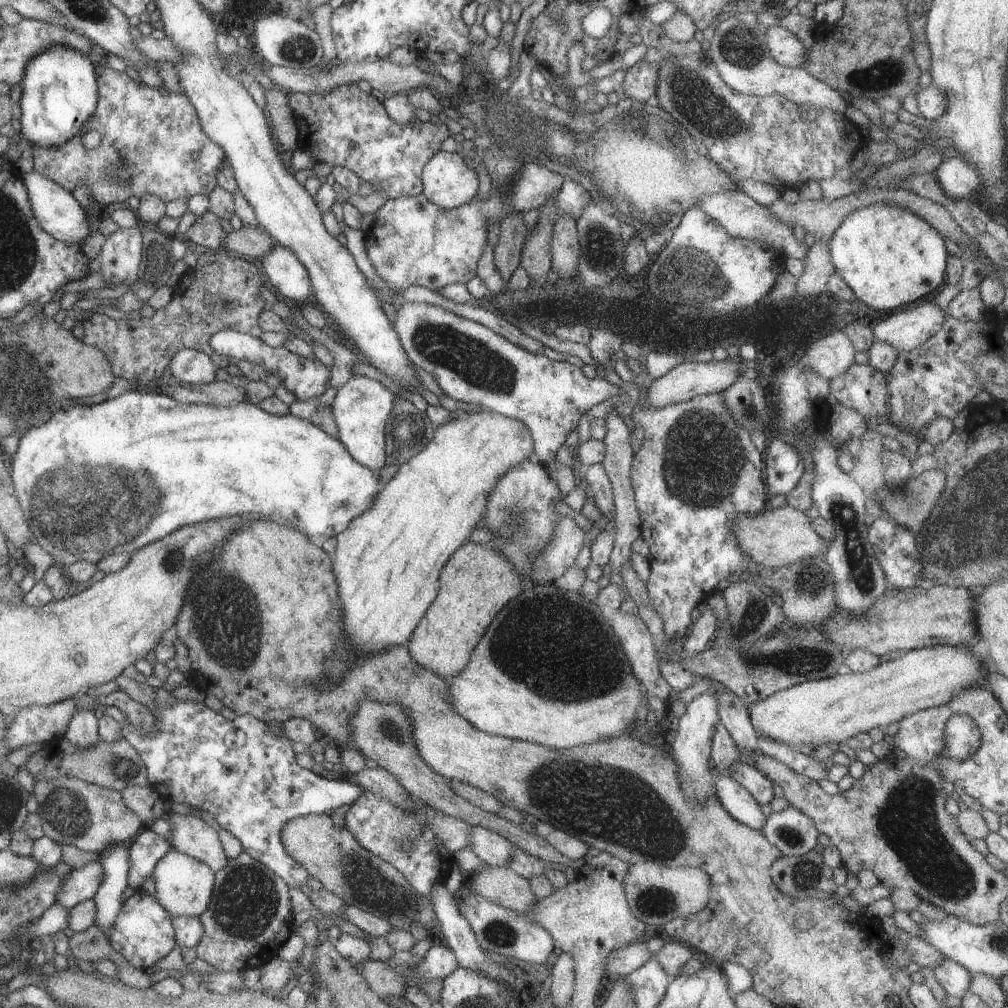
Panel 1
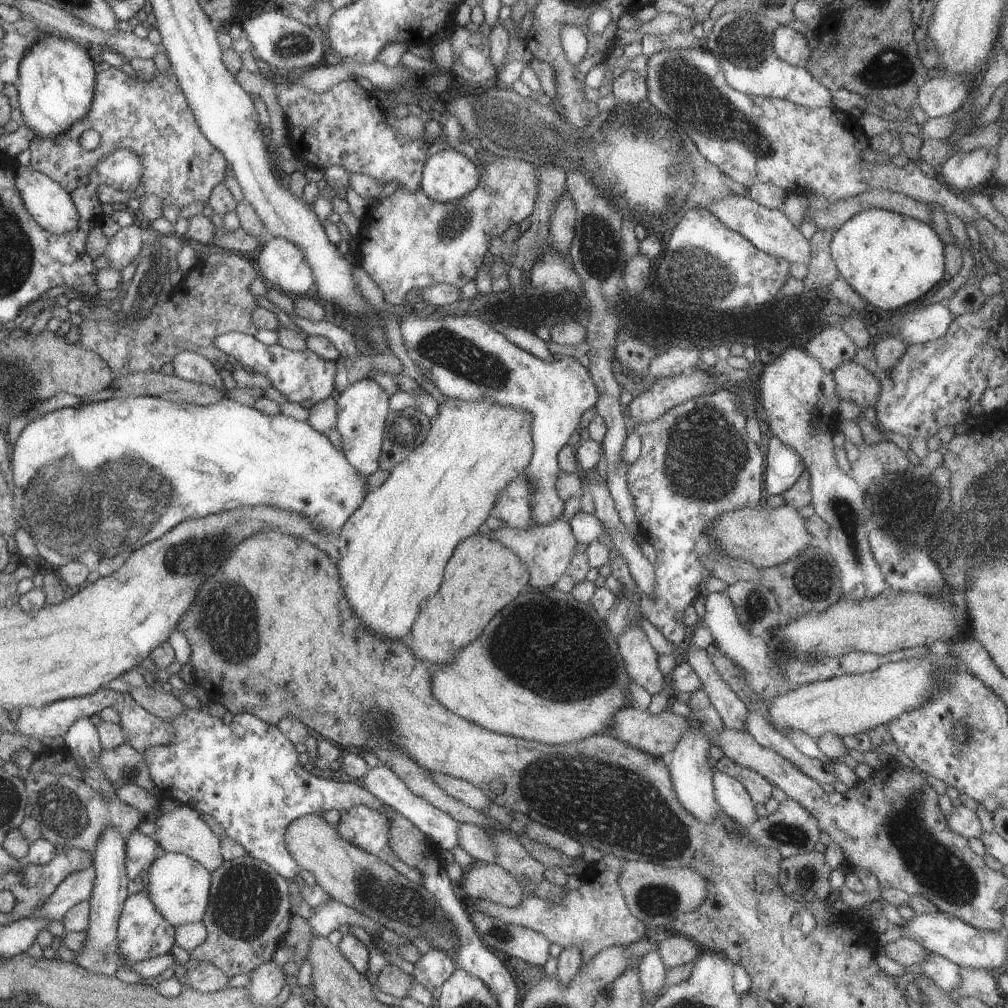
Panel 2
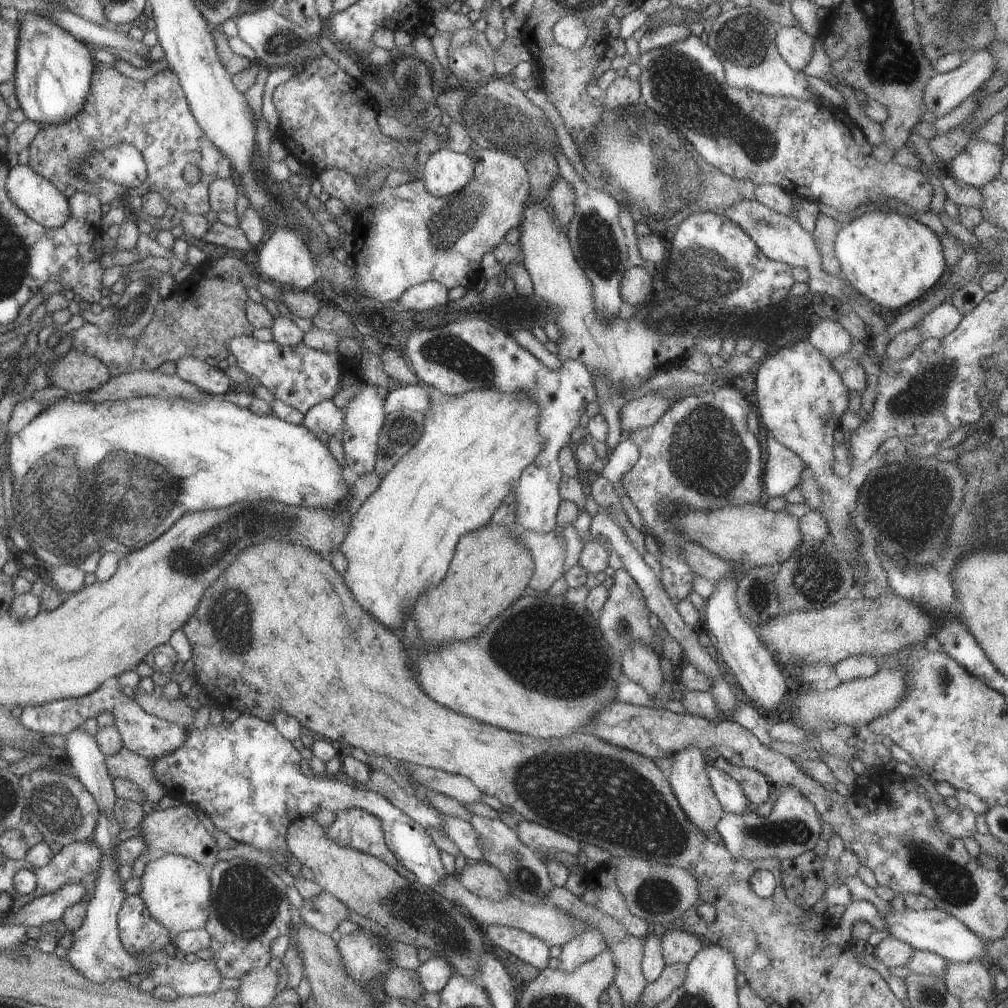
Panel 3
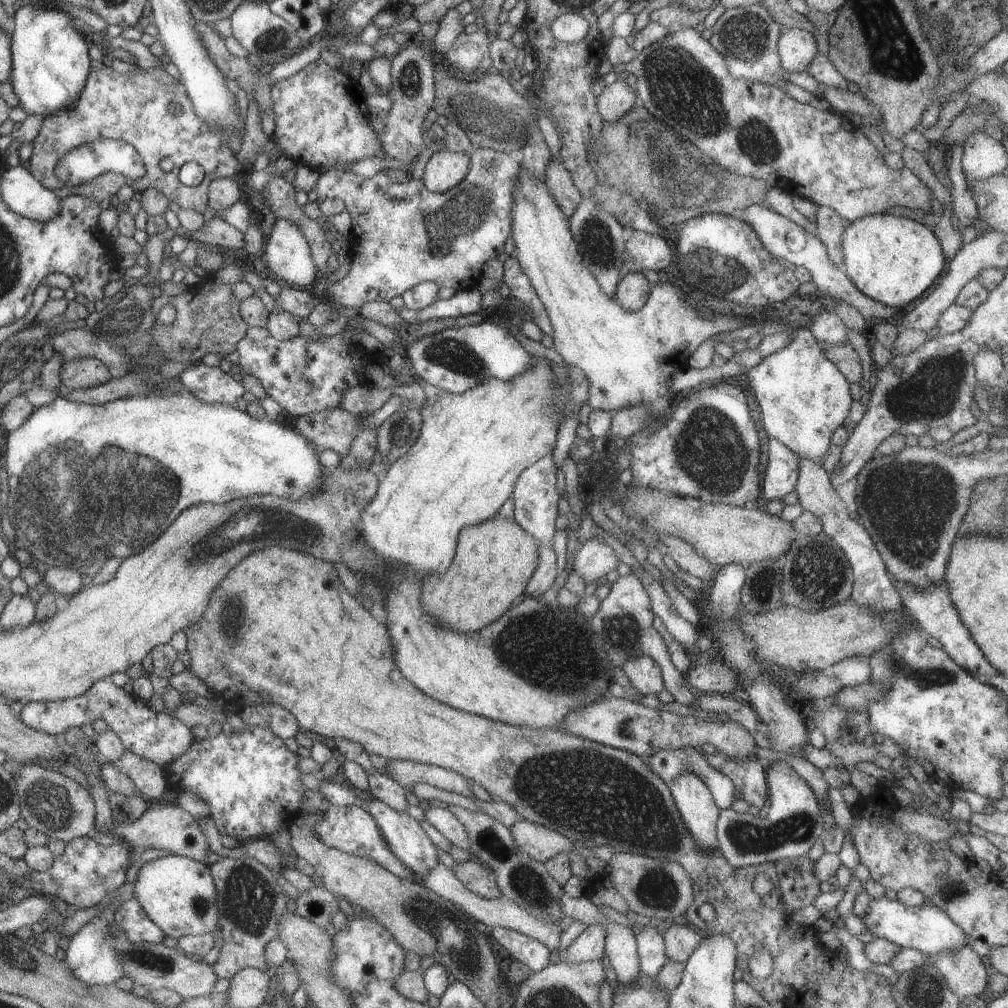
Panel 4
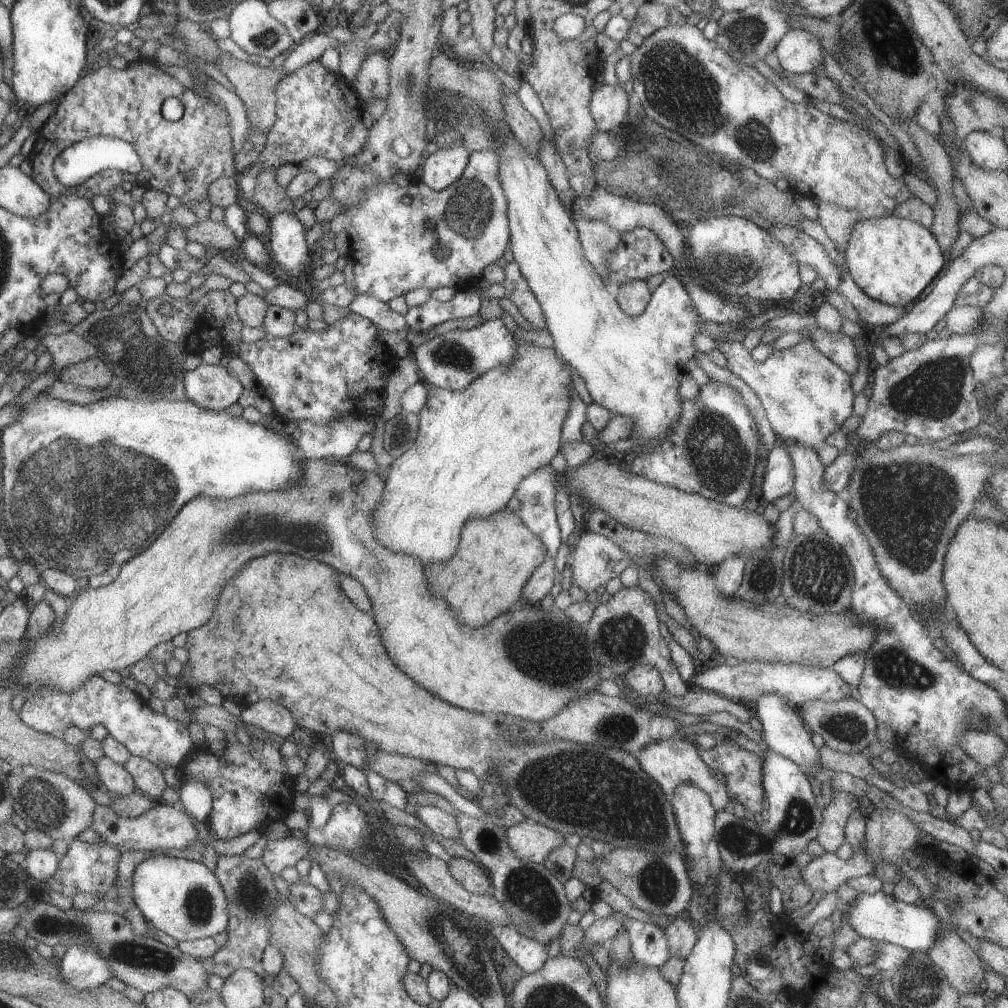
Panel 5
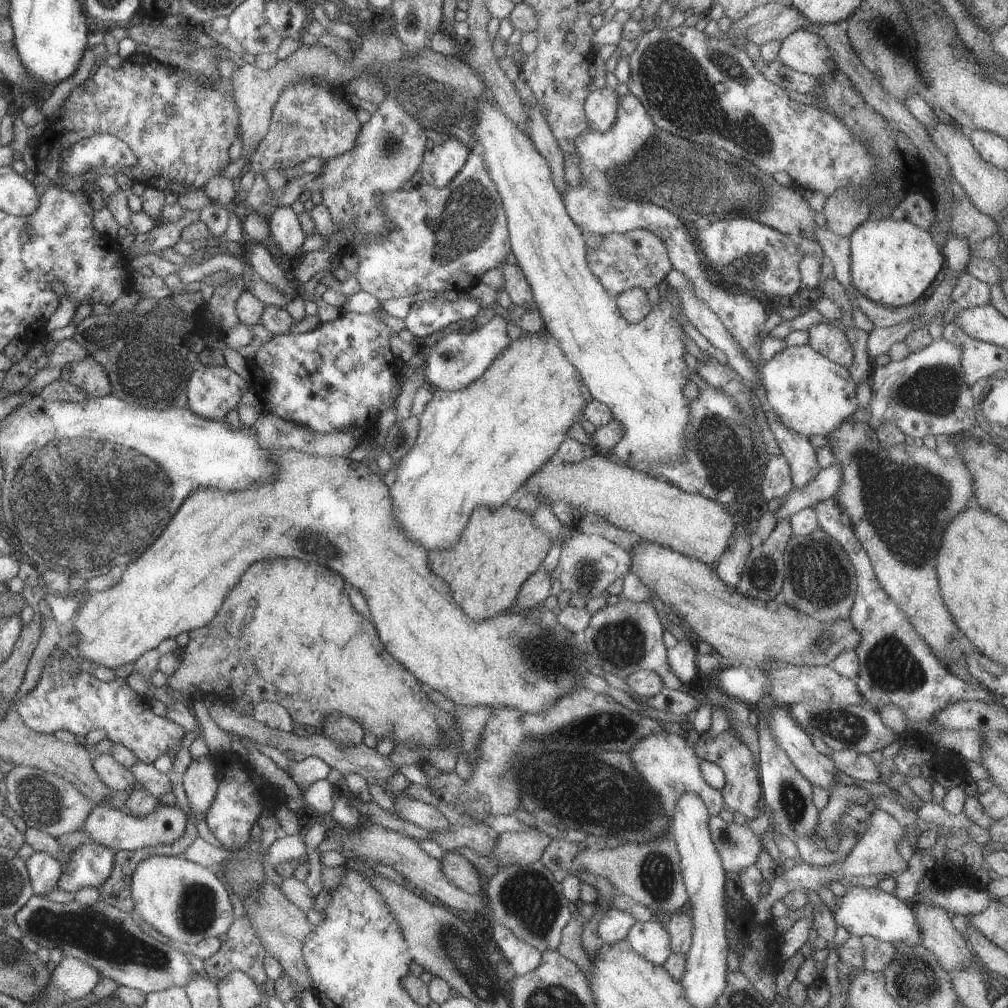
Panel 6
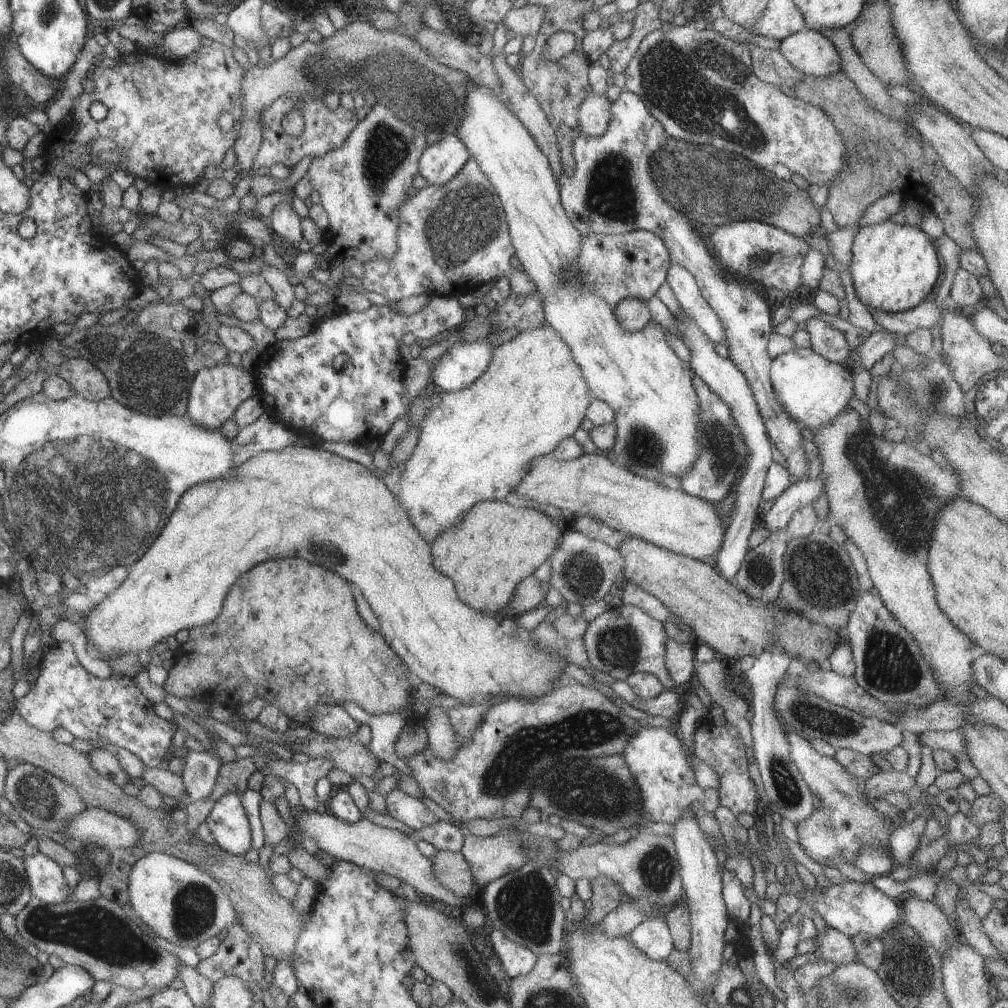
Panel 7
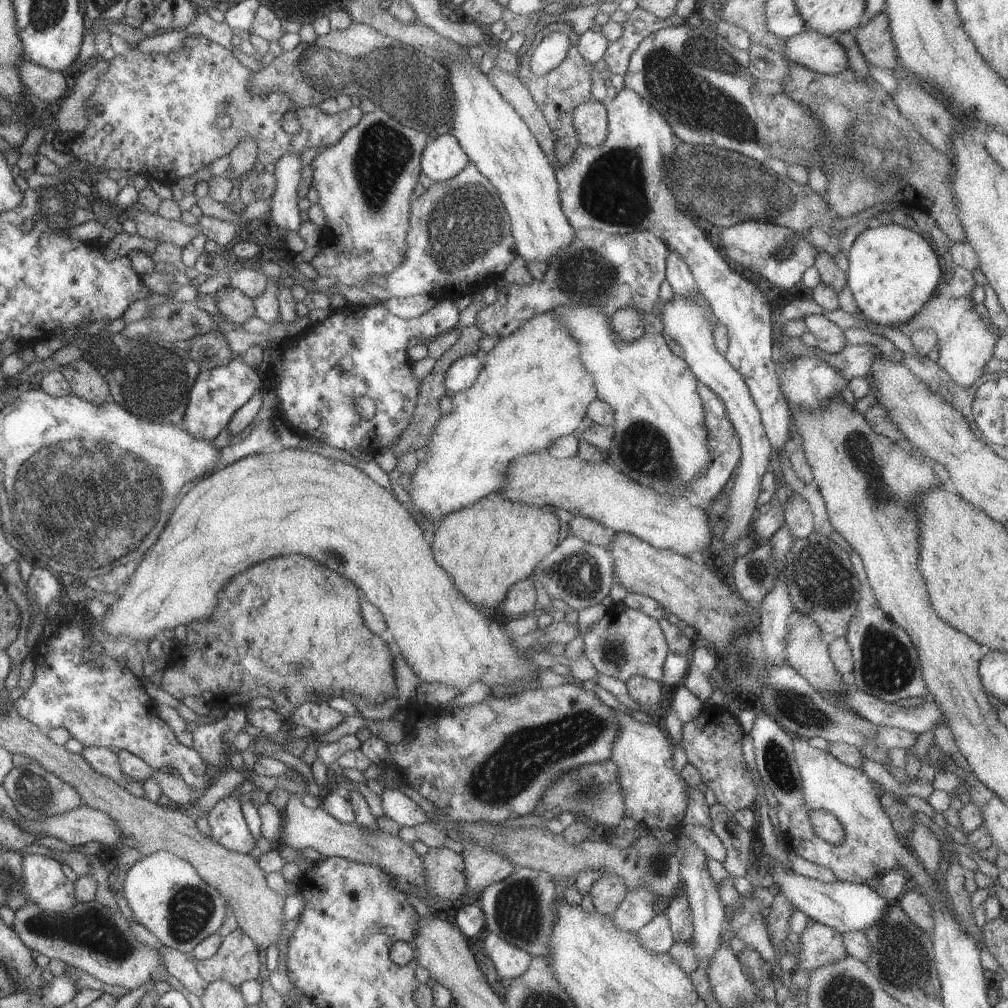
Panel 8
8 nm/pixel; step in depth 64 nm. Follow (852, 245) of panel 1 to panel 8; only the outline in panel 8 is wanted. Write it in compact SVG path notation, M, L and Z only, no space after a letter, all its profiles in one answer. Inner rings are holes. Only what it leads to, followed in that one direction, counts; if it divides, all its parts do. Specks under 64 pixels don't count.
M890 225L867 228L845 252L848 260L846 287L859 312L877 326L899 331L911 320L943 279L939 255L928 237L917 229Z

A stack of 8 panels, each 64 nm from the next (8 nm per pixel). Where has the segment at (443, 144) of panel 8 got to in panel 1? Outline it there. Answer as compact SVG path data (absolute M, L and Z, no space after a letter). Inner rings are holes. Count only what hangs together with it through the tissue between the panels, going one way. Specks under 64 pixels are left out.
M437 151L422 168L422 193L439 208L451 209L475 197L477 192L477 175L471 163L456 152Z

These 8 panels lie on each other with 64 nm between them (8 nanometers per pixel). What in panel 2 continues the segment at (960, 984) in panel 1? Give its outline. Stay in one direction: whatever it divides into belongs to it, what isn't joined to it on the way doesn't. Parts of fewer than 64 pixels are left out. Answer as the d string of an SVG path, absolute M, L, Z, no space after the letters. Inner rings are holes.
M926 954L926 960L919 965L923 974L945 993L951 993L960 984L960 968L937 954Z

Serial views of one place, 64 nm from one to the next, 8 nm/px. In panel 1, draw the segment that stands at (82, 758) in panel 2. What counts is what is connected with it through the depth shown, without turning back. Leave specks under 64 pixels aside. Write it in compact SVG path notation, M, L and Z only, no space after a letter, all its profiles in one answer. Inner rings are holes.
M75 708L73 716L69 719L64 737L77 750L85 750L85 748L95 746L100 738L98 735L98 720L93 712Z

